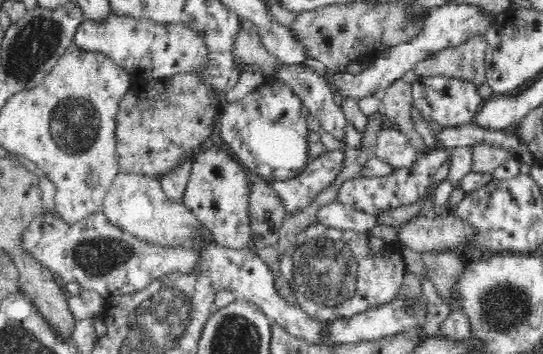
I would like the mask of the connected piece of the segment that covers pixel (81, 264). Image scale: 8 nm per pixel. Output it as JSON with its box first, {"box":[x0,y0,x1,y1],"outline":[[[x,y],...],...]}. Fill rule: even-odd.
{"box":[25,209,203,297],"outline":[[[45,209],[25,231],[25,248],[63,283],[78,283],[83,290],[95,290],[105,297],[129,296],[147,289],[149,284],[169,275],[201,275],[203,248],[193,245],[179,249],[161,249],[134,239],[121,228],[107,222],[103,212],[82,221],[68,223],[56,211]]]}

